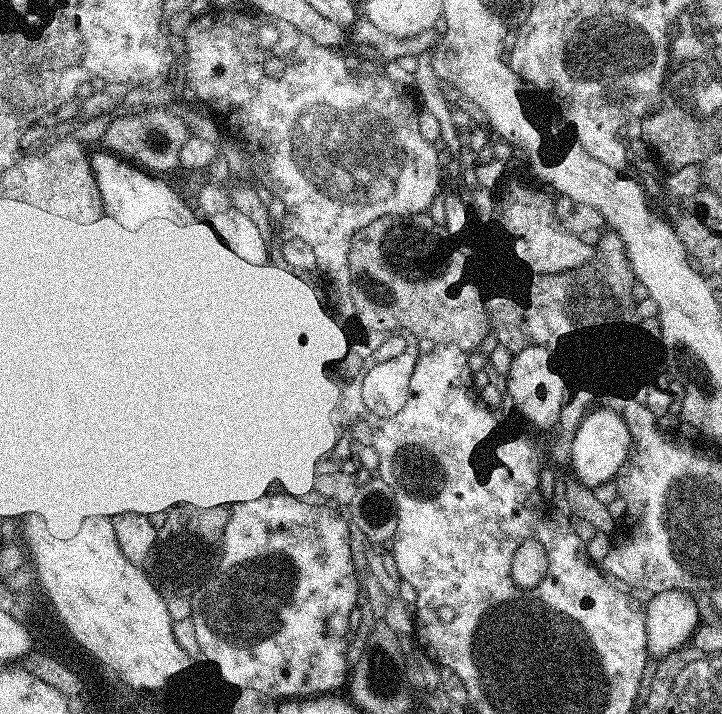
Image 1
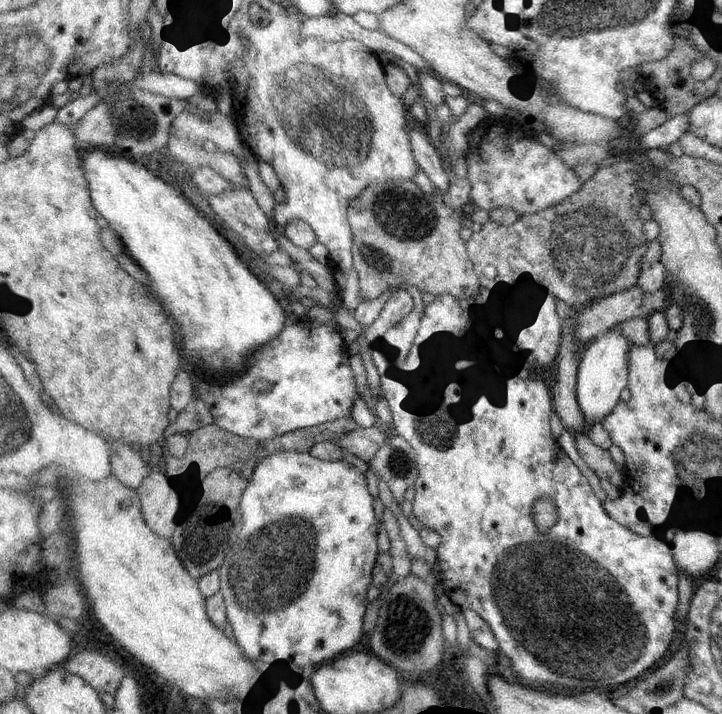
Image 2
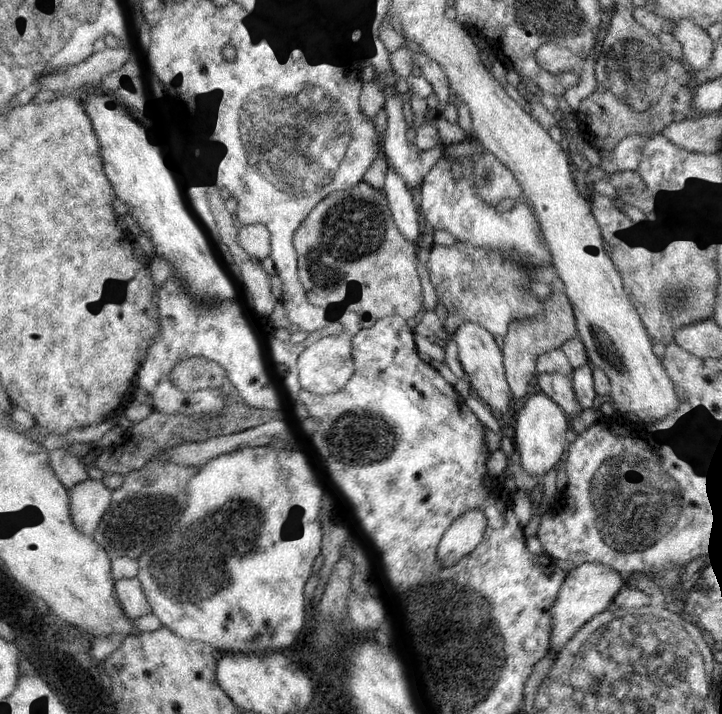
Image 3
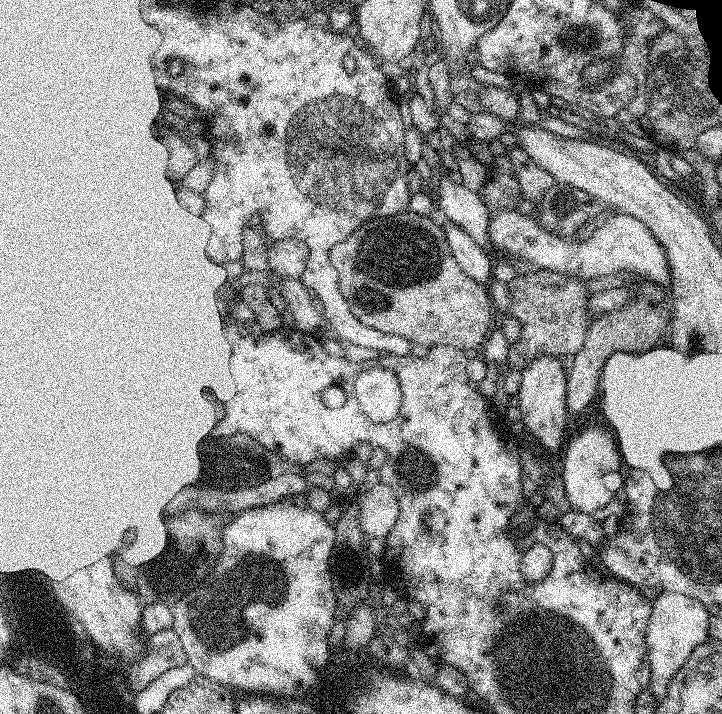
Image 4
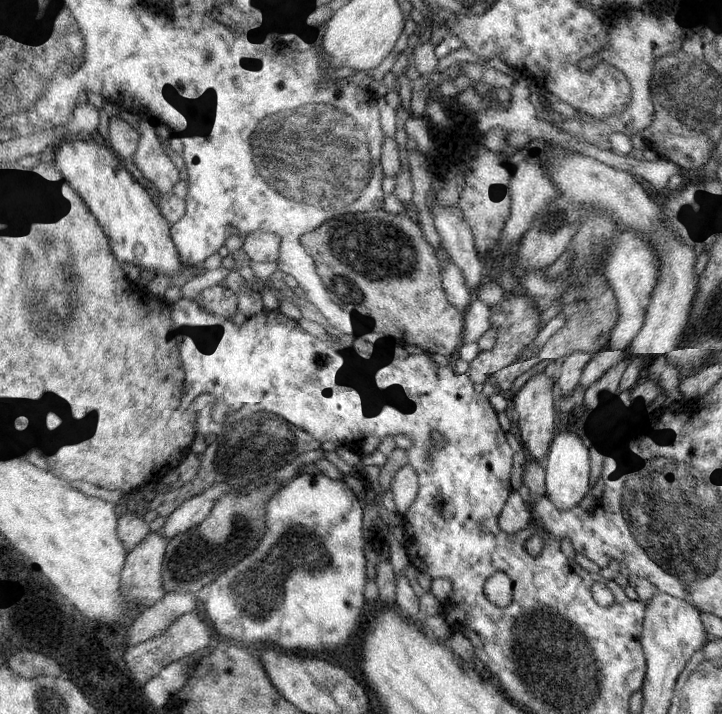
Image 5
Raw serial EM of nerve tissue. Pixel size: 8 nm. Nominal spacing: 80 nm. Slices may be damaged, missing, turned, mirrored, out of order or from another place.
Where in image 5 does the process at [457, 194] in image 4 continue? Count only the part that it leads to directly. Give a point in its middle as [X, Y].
[458, 236]

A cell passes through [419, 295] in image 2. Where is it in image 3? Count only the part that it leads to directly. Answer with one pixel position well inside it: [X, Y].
[278, 138]

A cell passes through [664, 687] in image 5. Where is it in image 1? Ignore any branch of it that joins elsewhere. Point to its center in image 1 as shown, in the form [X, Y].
[672, 618]

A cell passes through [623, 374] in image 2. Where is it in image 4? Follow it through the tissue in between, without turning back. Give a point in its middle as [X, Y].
[591, 466]

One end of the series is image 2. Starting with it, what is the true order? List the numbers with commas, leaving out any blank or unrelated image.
2, 1, 3, 4, 5

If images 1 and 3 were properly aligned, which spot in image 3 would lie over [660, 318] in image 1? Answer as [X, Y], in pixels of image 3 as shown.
[577, 301]

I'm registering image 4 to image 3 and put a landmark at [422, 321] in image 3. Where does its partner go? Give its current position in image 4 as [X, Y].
[484, 350]

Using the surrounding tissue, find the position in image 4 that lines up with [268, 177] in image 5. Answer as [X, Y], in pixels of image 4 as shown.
[298, 175]

